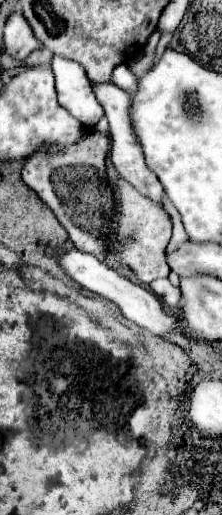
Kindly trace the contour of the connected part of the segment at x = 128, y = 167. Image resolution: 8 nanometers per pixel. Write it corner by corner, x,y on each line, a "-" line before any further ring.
108,83
108,85
92,85
94,87
94,95
96,99
100,101
100,105
104,107
106,111
106,119
110,121
110,137
112,137
112,147
110,147
110,159
114,163
114,167
118,169
120,177
124,177
136,191
144,193
144,197
156,201
160,207
162,207
162,197
164,197
164,189
158,181
158,177
146,167
146,161
144,161
144,153
142,153
142,147
132,131
132,121
130,121
130,95
116,87
114,83

